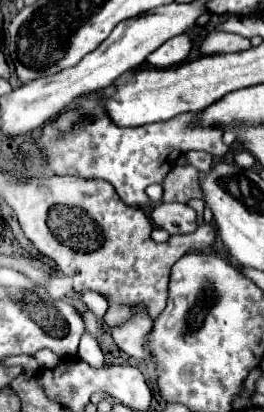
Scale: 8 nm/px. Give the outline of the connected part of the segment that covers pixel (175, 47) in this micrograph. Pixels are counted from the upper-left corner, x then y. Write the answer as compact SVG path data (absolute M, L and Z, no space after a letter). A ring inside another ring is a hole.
M181 34L181 36L175 36L175 38L167 40L163 46L159 46L159 50L151 52L147 56L147 62L155 68L177 66L187 58L189 50L191 50L191 40L189 40L187 34Z

